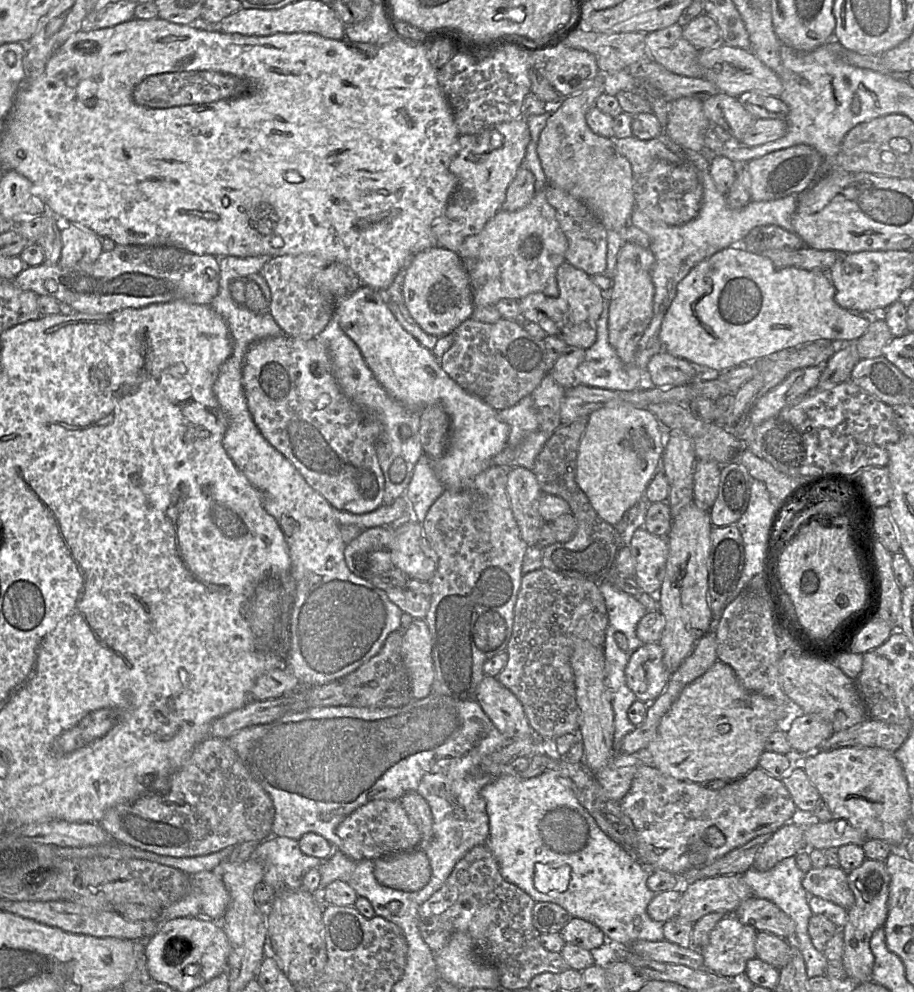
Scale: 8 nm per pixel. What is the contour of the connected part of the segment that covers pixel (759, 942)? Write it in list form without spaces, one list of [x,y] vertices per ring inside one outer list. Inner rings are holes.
[[[759,931],[755,937],[756,958],[780,970],[790,960],[789,943],[772,933]]]

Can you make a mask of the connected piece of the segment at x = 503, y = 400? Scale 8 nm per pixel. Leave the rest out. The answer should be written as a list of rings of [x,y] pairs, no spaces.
[[[469,318],[450,334],[453,344],[440,359],[440,367],[463,390],[478,397],[495,411],[510,408],[522,398],[530,396],[548,373],[543,341],[530,336],[520,321],[500,318],[495,323],[482,323]]]

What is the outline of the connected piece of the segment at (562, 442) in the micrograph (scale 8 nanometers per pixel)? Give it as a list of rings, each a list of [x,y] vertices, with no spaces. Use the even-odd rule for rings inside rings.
[[[582,418],[570,424],[560,425],[537,455],[533,467],[526,469],[533,472],[542,494],[560,497],[568,504],[570,513],[577,523],[577,530],[572,539],[542,548],[542,567],[567,577],[590,580],[599,586],[614,564],[617,551],[621,547],[621,535],[614,526],[598,516],[576,482],[578,448],[587,425],[587,419]]]

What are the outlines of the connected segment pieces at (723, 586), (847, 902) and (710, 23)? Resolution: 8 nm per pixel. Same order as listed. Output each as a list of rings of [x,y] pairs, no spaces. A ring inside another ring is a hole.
[[[736,524],[712,527],[707,562],[707,603],[712,613],[723,612],[743,569],[744,545]]]
[[[840,866],[811,868],[802,879],[802,887],[811,895],[833,902],[848,911],[854,897],[847,884],[847,874]]]
[[[703,12],[683,26],[683,37],[697,50],[708,50],[720,43],[720,30],[714,19]]]

